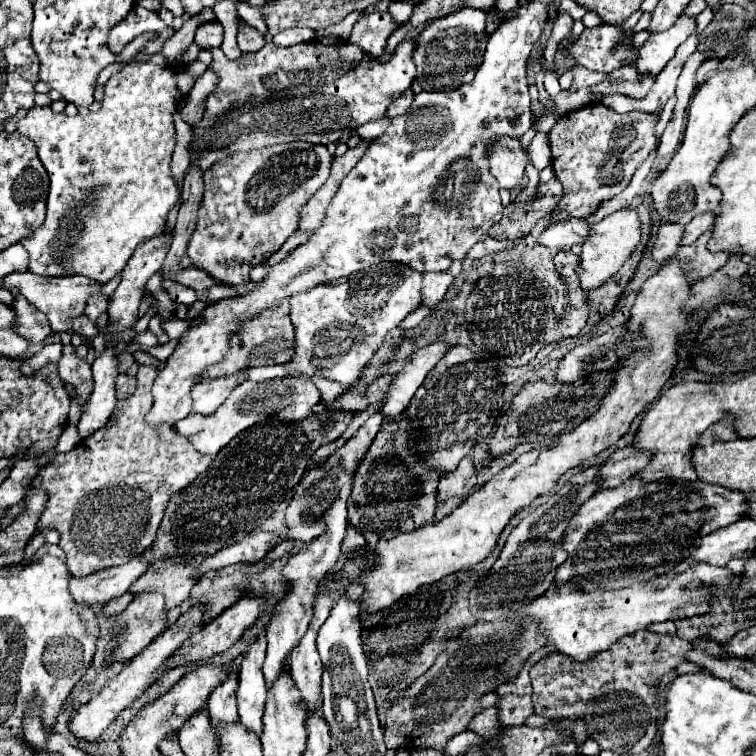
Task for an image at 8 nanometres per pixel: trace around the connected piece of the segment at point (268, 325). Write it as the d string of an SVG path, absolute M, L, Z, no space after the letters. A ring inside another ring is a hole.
M288 298L278 302L274 310L264 310L258 318L252 318L238 330L238 334L230 336L230 350L222 362L206 368L206 378L222 378L226 374L234 374L248 366L262 364L282 364L294 356L294 324L290 322L290 304Z

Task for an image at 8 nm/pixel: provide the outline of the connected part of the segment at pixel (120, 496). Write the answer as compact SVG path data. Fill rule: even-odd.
M140 366L136 374L138 388L130 398L118 400L114 414L110 416L106 426L94 432L90 438L82 440L74 450L66 454L56 454L52 462L46 464L32 480L34 486L42 486L48 492L46 510L38 522L38 530L56 528L60 532L60 548L66 552L68 570L74 578L84 578L108 566L122 566L130 558L150 548L156 540L156 530L160 526L170 496L178 490L184 490L212 462L212 458L198 454L194 446L190 446L188 440L182 438L182 434L176 434L176 430L162 426L162 432L154 434L148 426L144 426L142 418L152 406L150 388L156 376L158 374L152 366Z

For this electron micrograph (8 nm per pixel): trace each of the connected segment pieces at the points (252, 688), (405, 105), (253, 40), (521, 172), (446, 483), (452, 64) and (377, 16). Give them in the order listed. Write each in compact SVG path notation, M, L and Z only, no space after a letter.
M262 634L246 650L246 658L242 660L238 672L238 692L236 692L240 724L244 724L258 738L262 734L262 714L264 714L264 702L268 692L262 676L264 652L266 652L266 640Z
M406 90L390 108L388 108L388 112L386 112L386 116L400 116L400 114L404 114L408 108L410 108L410 104L412 104L412 92L410 90Z
M242 20L242 24L238 26L238 46L240 46L240 50L248 50L248 48L260 50L264 44L266 44L264 34L258 32L254 26L250 26L246 20Z
M500 138L500 142L490 148L490 172L500 188L518 188L526 178L526 164L528 158L514 138Z
M466 456L454 472L448 472L440 478L438 484L438 502L450 496L468 496L476 486L476 466L470 456Z
M466 8L446 18L436 18L426 30L418 36L418 48L414 52L414 62L418 68L416 76L464 76L466 66L472 66L476 60L476 68L482 64L484 46L486 46L486 12L476 8Z
M370 12L362 16L350 34L350 42L358 44L370 56L380 56L386 48L390 34L398 28L390 12Z

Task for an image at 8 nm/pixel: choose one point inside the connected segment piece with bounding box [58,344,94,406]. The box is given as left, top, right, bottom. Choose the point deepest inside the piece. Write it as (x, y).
(75, 371)

